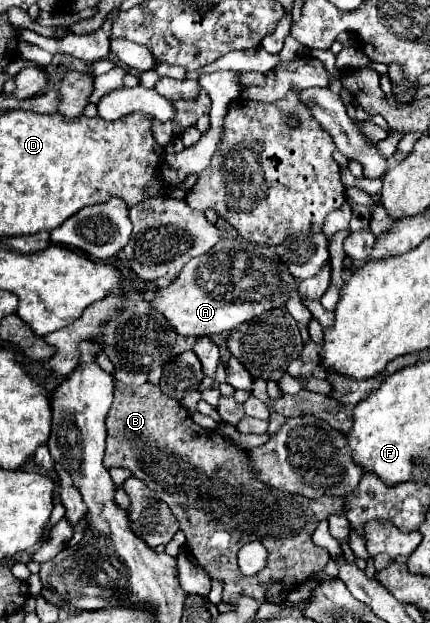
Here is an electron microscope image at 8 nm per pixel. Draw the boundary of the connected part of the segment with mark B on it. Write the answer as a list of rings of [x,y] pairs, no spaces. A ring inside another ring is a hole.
[[[116,382],[114,404],[106,418],[106,426],[106,468],[118,466],[116,462],[120,462],[120,466],[132,470],[136,478],[146,480],[146,484],[172,508],[180,522],[180,530],[186,534],[186,548],[208,576],[222,584],[222,600],[226,604],[236,602],[242,596],[252,596],[258,604],[264,604],[268,602],[266,592],[274,582],[282,584],[282,592],[290,592],[310,576],[322,572],[330,562],[328,550],[312,542],[312,532],[318,522],[326,520],[330,514],[344,516],[346,500],[342,496],[308,500],[306,496],[284,494],[282,490],[264,484],[256,478],[246,450],[240,450],[216,430],[198,426],[178,400],[166,396],[150,382],[142,386],[124,386]],[[134,450],[142,450],[142,456],[134,456]],[[160,454],[162,460],[166,460],[166,466],[152,468],[150,472],[144,464]],[[162,468],[164,474],[154,472]],[[218,530],[226,530],[232,536],[218,538],[214,536]],[[254,540],[262,542],[270,552],[270,574],[248,578],[240,572],[236,556],[244,544]]]

